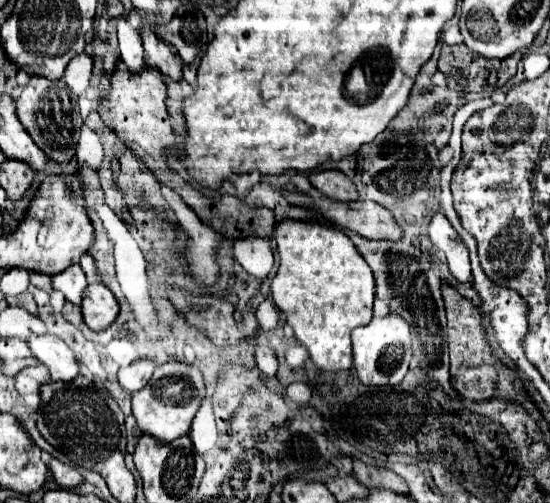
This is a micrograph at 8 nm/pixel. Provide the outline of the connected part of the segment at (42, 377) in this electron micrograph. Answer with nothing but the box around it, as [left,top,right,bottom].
[16,364,50,394]

